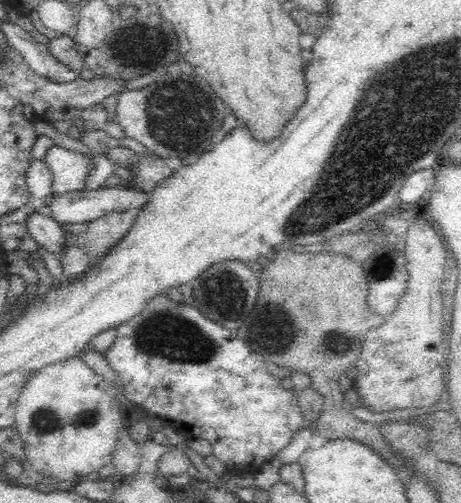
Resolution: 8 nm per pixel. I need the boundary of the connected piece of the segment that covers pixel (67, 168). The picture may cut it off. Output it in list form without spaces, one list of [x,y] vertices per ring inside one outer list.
[[[54,143],[46,150],[43,160],[52,175],[51,199],[86,189],[85,180],[93,165],[92,158]]]

